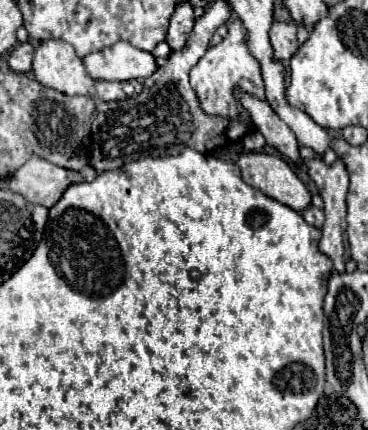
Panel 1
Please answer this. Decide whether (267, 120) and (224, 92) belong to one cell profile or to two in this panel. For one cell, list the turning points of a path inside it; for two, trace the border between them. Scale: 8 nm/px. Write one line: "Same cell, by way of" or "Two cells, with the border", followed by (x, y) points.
Two cells, with the border (250, 122), (248, 113), (234, 96), (234, 88), (238, 87), (241, 91), (253, 94), (258, 98), (265, 97)

